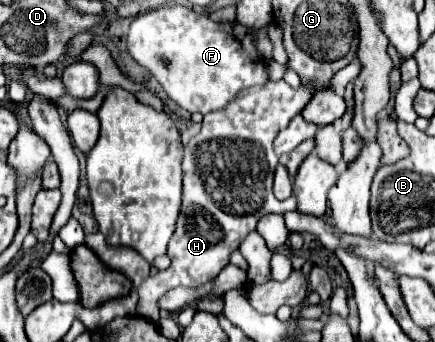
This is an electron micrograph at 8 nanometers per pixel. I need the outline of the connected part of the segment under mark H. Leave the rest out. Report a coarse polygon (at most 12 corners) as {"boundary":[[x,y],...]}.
{"boundary":[[284,80],[242,90],[184,148],[172,264],[137,316],[228,264],[272,194],[272,142],[308,104]]}

